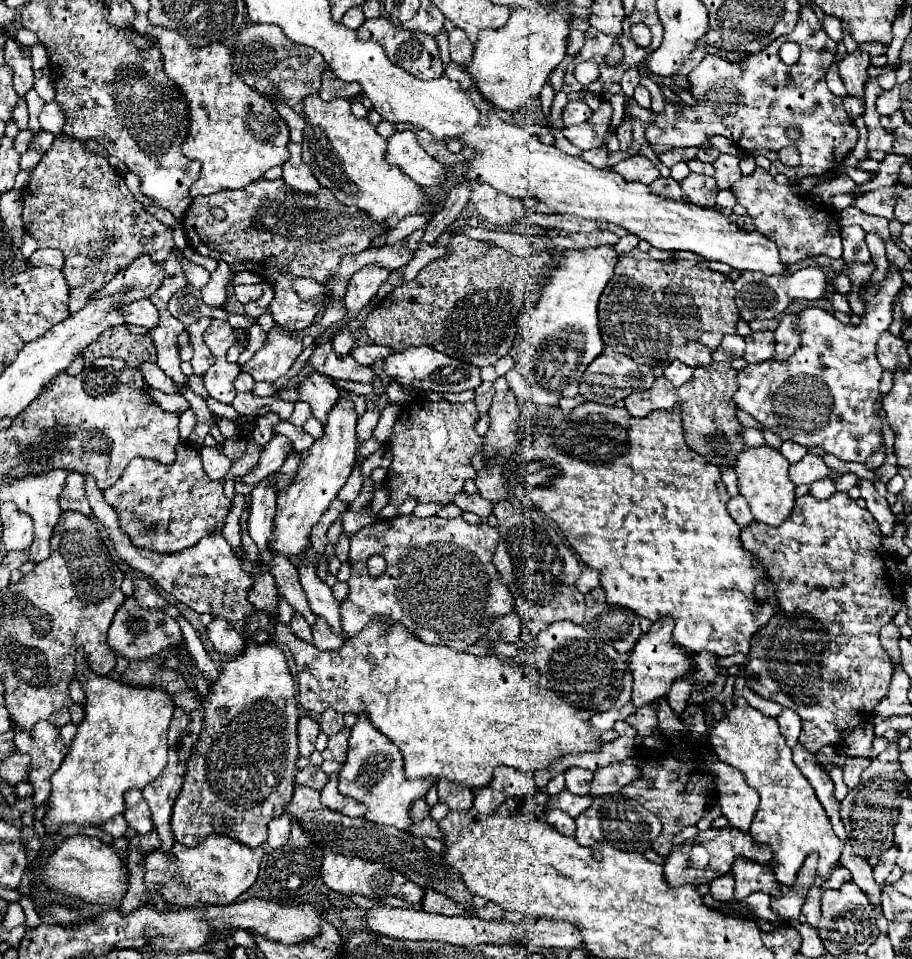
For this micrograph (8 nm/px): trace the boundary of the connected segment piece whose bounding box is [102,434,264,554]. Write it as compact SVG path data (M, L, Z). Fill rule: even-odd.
M246 434L244 440L246 452L232 464L222 480L210 480L206 476L206 472L202 470L200 450L196 450L188 442L180 442L176 446L174 464L162 464L152 458L134 458L120 480L102 492L104 500L116 510L120 528L130 536L130 542L136 548L172 554L190 548L206 534L222 530L232 506L232 500L224 494L222 486L226 484L226 480L242 478L252 472L264 448L256 444L252 434Z

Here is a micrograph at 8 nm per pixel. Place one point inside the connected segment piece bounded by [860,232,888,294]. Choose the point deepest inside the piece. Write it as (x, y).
(874, 242)

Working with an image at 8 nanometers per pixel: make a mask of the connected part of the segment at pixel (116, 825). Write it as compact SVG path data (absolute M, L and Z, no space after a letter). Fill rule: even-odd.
M116 816L116 818L108 820L108 824L104 824L102 828L104 828L108 834L112 834L114 840L116 840L116 838L122 838L122 836L126 834L126 830L128 830L124 816Z

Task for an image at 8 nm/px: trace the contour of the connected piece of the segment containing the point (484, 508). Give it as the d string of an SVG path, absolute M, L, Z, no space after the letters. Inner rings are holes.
M460 492L458 496L454 496L454 504L458 508L462 508L464 512L474 512L480 518L488 518L488 514L492 512L492 502L484 500L480 494L466 494Z

